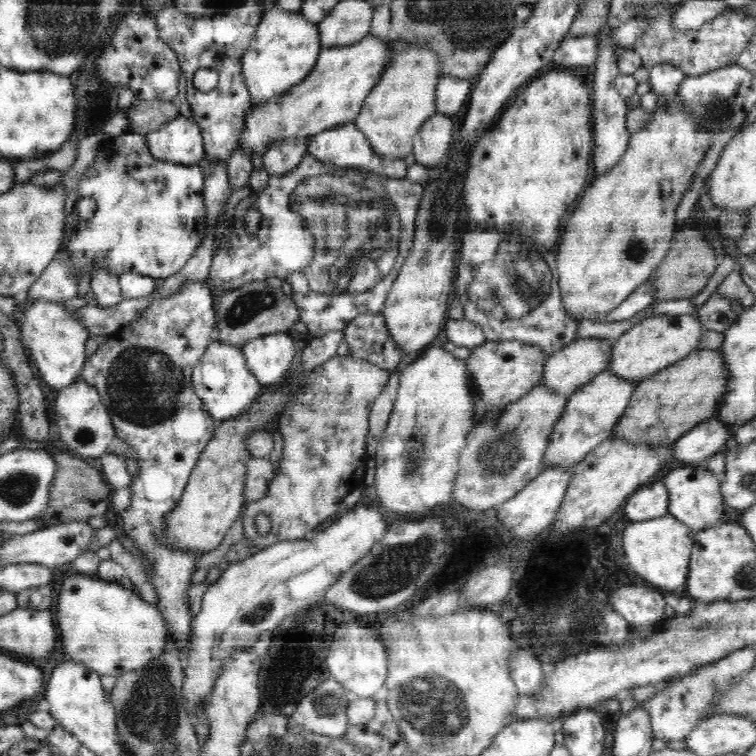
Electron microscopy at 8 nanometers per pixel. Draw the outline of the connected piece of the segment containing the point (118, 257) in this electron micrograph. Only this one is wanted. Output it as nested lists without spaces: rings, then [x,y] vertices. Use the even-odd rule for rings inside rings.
[[[127,130],[112,137],[100,148],[84,176],[78,179],[78,186],[67,194],[63,248],[69,258],[67,264],[77,272],[75,276],[80,278],[86,270],[91,274],[96,268],[103,268],[118,276],[125,272],[135,272],[156,279],[166,278],[182,270],[205,237],[204,181],[205,172],[199,164],[180,165],[154,157],[144,141],[144,135]],[[86,197],[94,199],[97,205],[89,220],[81,219],[73,213],[74,204]]]

